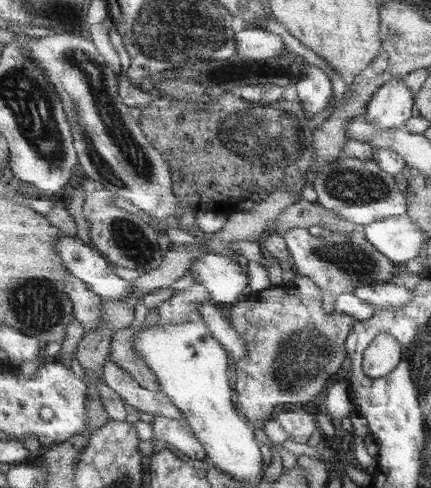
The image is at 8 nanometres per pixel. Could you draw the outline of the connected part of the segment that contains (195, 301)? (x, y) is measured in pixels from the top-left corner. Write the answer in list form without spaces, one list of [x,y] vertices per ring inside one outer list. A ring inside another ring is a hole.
[[[195,280],[192,286],[175,291],[168,300],[158,306],[160,313],[158,325],[164,327],[165,323],[189,321],[189,313],[195,311],[195,309],[197,310],[203,302],[209,299],[210,295],[207,288]]]

